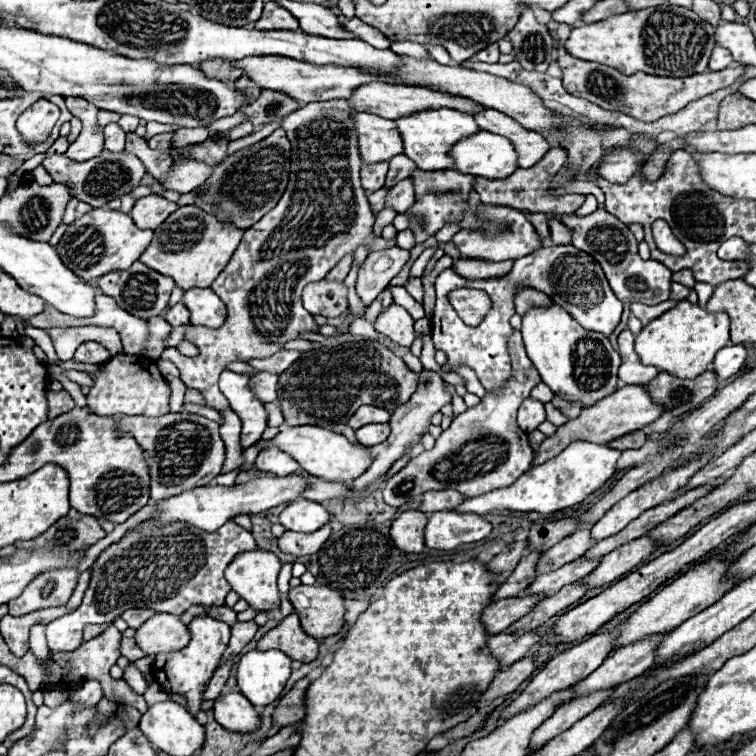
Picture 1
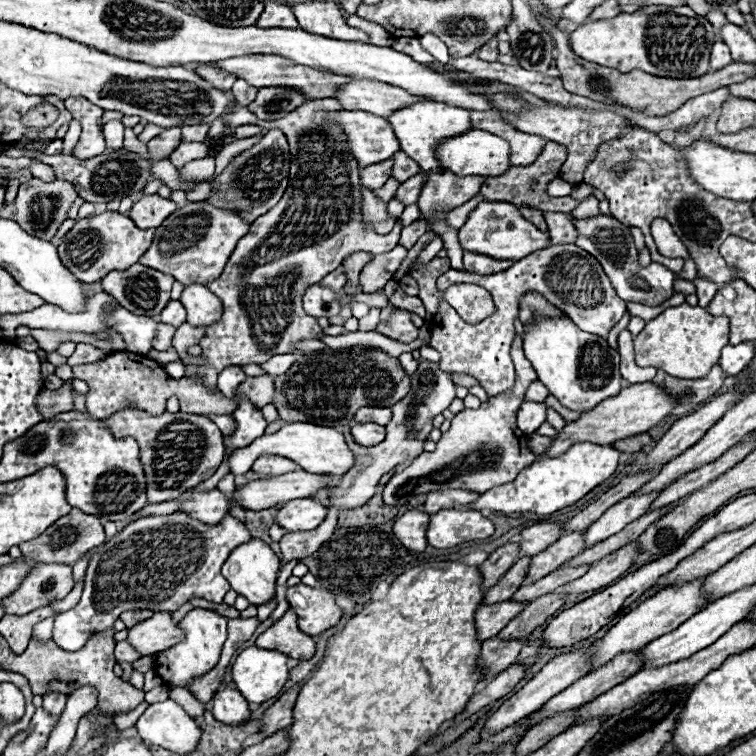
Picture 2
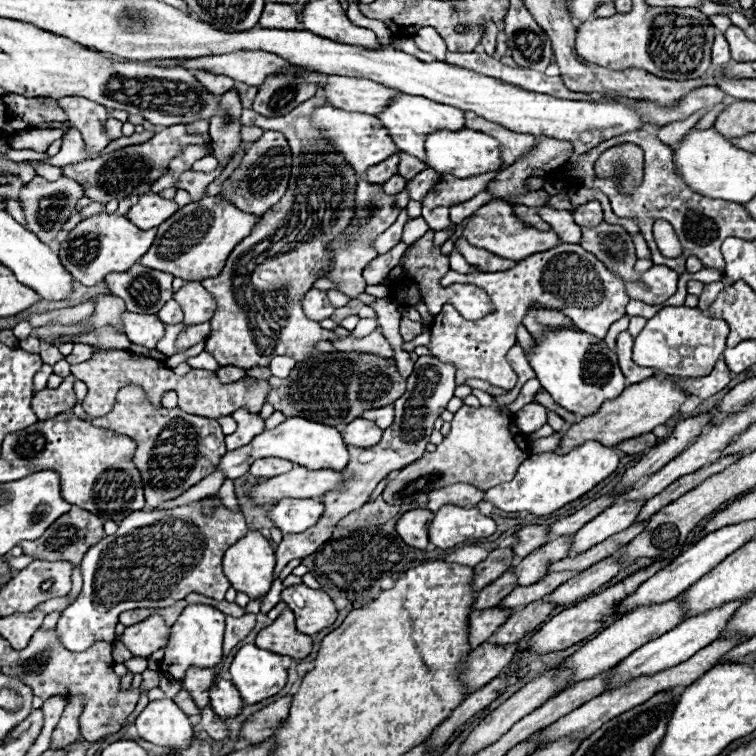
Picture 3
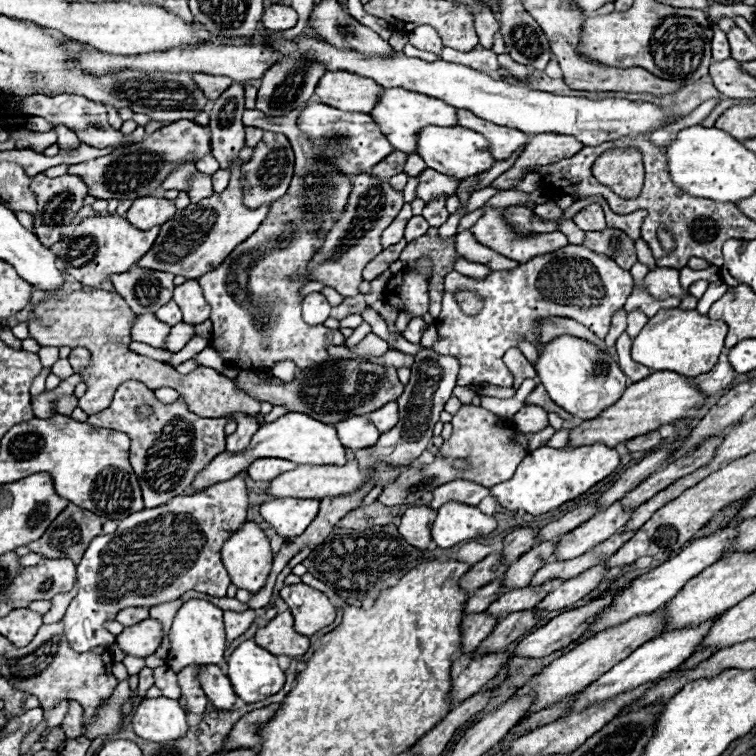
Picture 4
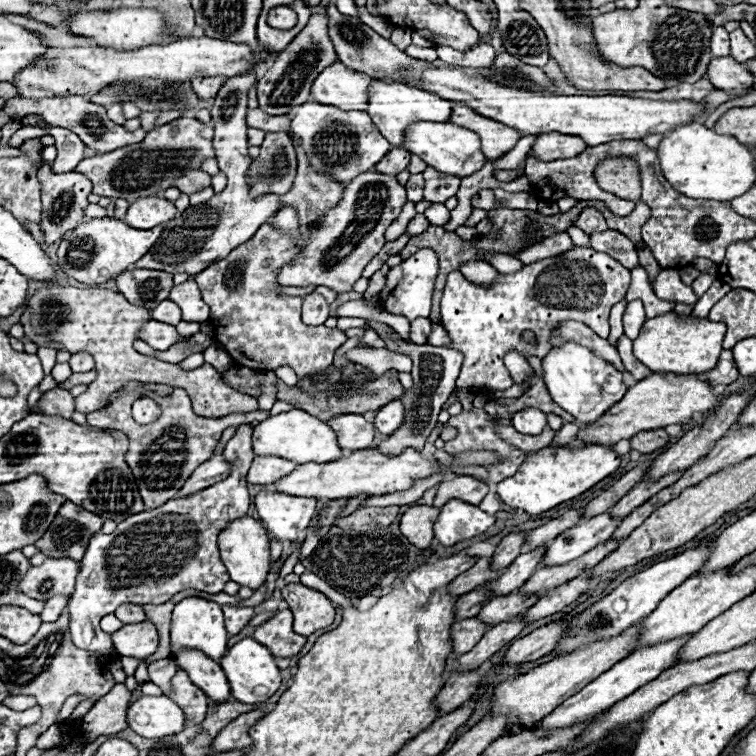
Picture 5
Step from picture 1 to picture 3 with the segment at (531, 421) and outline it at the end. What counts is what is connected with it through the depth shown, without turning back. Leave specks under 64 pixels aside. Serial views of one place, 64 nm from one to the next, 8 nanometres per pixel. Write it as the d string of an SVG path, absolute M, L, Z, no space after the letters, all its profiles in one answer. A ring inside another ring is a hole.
M530 402L514 414L514 422L520 428L520 432L532 434L532 432L536 432L538 428L542 428L546 424L546 412L548 410L544 406L540 406L536 402Z

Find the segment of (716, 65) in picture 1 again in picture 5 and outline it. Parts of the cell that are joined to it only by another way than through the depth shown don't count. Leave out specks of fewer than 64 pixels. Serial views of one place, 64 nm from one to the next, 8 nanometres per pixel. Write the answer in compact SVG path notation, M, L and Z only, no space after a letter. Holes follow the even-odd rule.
M716 26L712 34L712 56L728 56L728 54L730 54L728 32L722 26Z

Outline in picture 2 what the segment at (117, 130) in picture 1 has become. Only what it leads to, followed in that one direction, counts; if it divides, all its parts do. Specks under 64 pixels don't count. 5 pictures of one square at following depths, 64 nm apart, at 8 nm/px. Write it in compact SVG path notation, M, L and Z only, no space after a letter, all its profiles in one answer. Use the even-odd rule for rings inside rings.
M110 120L104 124L104 136L106 136L106 146L120 150L122 140L124 140L124 124L120 120Z

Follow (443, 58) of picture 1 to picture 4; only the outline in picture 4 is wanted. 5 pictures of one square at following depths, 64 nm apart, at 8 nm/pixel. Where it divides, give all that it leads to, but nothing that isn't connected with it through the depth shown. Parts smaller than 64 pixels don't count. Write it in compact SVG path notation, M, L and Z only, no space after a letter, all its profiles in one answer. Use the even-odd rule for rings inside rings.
M420 26L420 28L412 30L410 32L410 44L420 48L420 50L428 50L428 52L436 52L436 54L440 54L440 50L442 50L440 36L430 26Z

